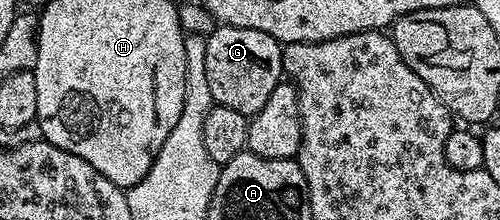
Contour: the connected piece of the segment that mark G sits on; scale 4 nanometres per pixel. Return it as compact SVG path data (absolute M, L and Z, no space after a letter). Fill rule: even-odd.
M238 26L216 27L218 30L208 31L207 44L207 85L211 87L211 96L218 106L235 108L235 112L243 112L252 116L267 104L271 92L283 80L281 68L282 43L276 42L267 32L259 32L255 28L239 28Z

